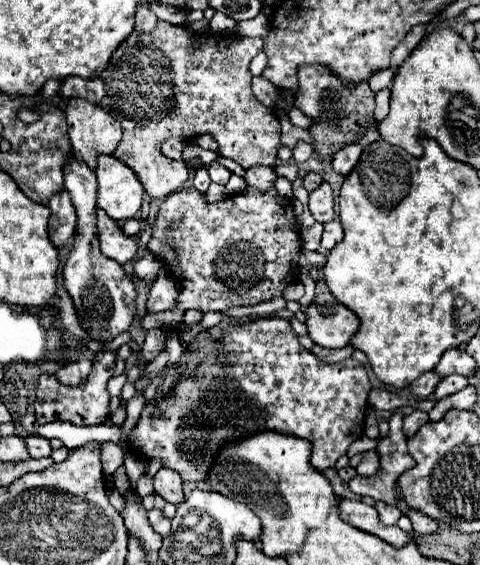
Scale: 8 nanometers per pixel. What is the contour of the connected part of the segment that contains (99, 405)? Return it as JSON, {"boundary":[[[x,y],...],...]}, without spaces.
{"boundary":[[[116,353],[96,355],[90,377],[84,383],[80,383],[78,387],[64,387],[54,375],[42,375],[40,383],[38,383],[38,395],[36,395],[38,401],[34,403],[36,421],[40,425],[46,425],[50,421],[68,421],[74,425],[98,425],[98,423],[102,423],[110,413],[108,411],[110,395],[106,391],[106,383],[112,377],[114,363],[116,363]]]}

